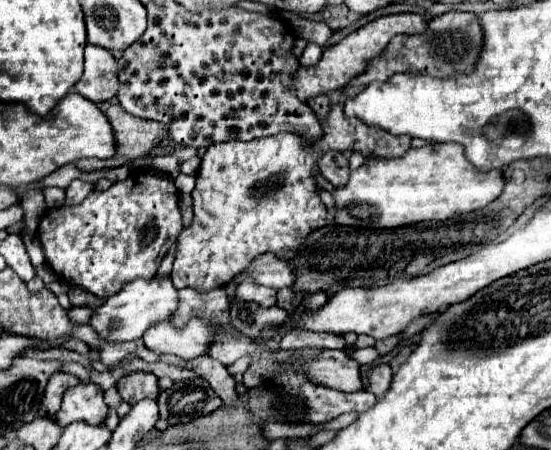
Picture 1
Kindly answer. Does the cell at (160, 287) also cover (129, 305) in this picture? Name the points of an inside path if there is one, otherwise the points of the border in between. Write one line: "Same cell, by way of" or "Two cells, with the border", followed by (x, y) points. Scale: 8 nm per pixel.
Same cell, by way of (145, 299)

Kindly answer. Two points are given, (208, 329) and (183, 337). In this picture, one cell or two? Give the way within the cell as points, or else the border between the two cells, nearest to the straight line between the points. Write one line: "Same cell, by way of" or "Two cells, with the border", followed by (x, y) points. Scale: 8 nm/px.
Same cell, by way of (195, 331)

